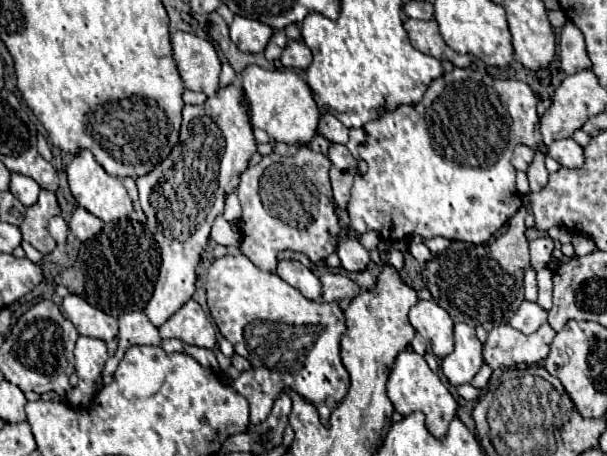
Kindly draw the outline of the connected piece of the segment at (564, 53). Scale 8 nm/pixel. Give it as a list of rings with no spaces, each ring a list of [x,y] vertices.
[[[571,21],[565,23],[561,33],[561,67],[567,75],[591,69],[591,61],[583,43],[583,33]]]

